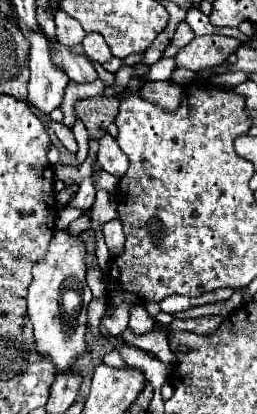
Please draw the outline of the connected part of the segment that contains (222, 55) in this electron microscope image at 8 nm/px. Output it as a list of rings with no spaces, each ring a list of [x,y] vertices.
[[[203,35],[195,37],[187,47],[175,57],[177,67],[199,71],[215,65],[223,65],[231,53],[239,49],[241,41],[225,35]]]

